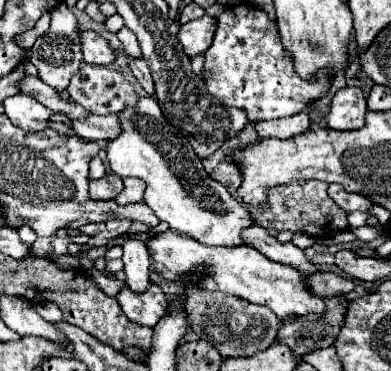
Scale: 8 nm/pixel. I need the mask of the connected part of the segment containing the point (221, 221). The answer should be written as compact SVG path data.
M141 97L137 107L127 107L119 113L123 131L119 139L107 143L109 167L115 175L139 177L147 183L145 203L155 215L169 223L173 231L187 233L207 245L245 245L241 231L253 225L251 213L231 197L227 187L215 183L205 171L193 147L163 119L159 105L153 97Z

